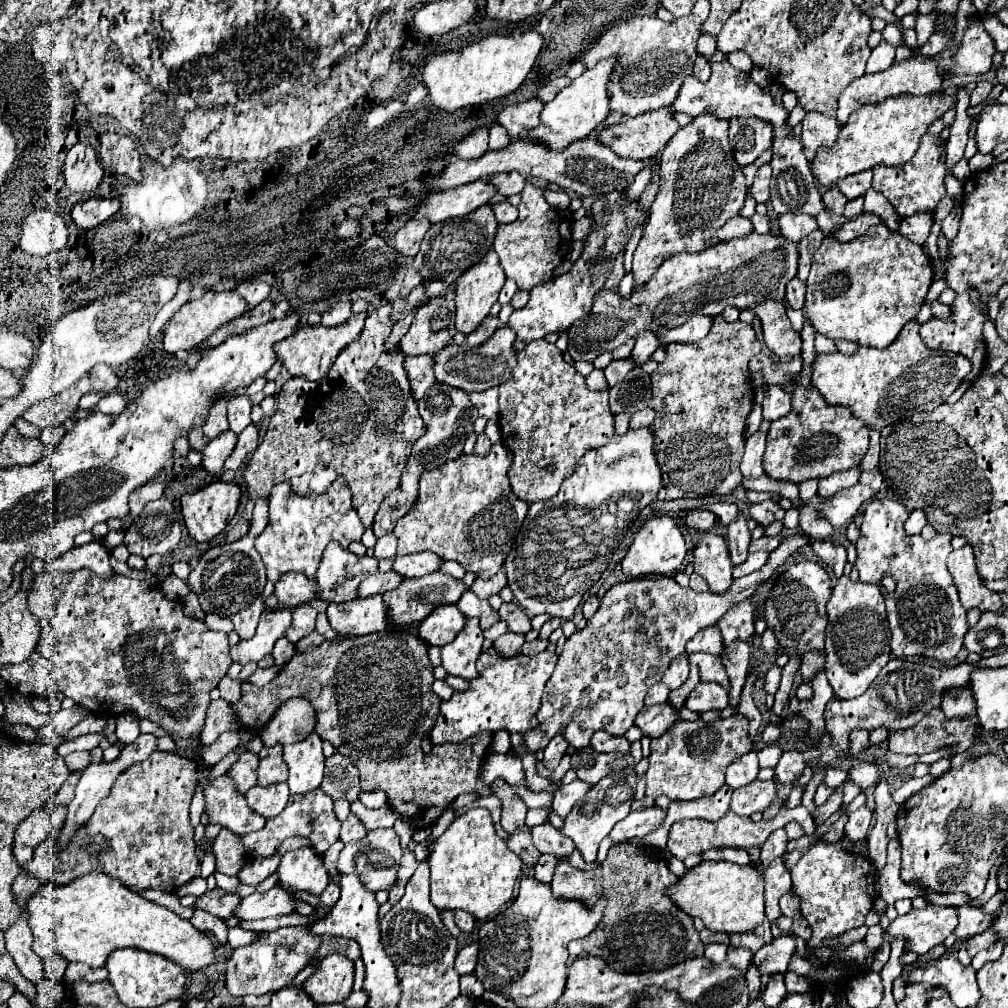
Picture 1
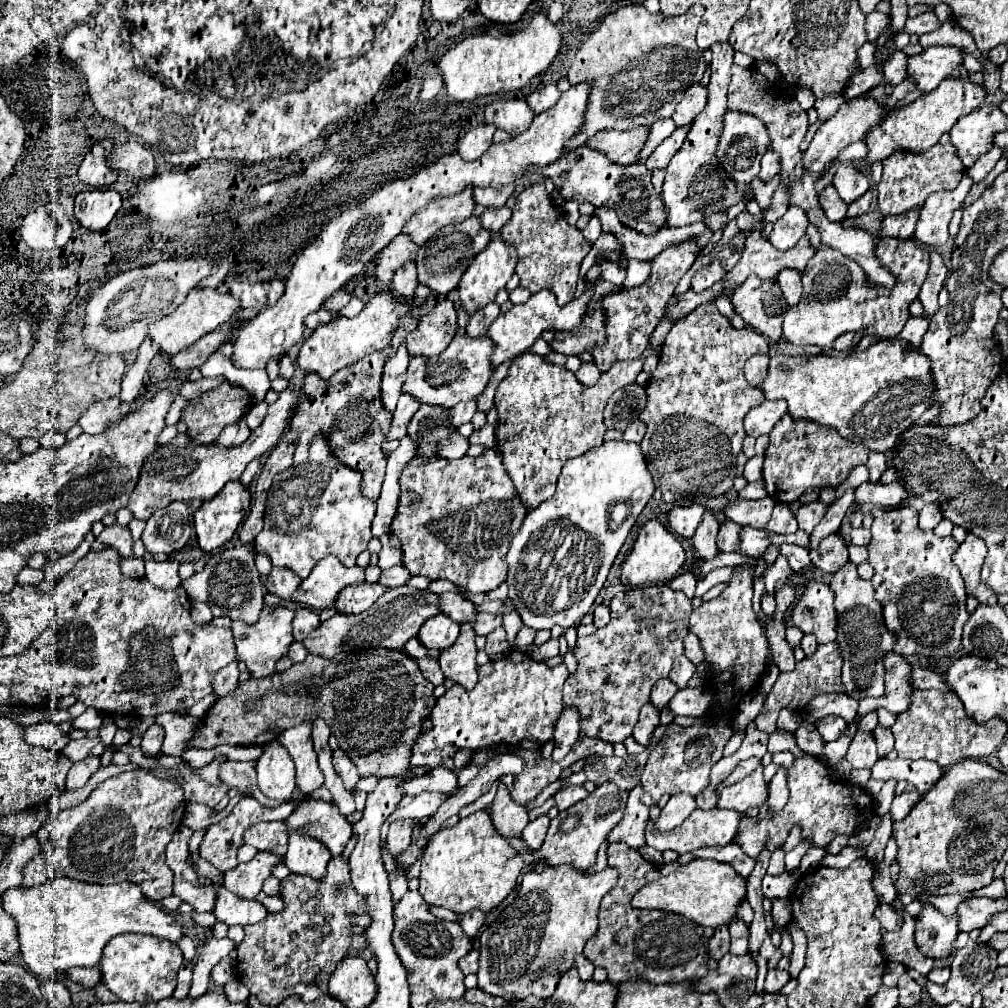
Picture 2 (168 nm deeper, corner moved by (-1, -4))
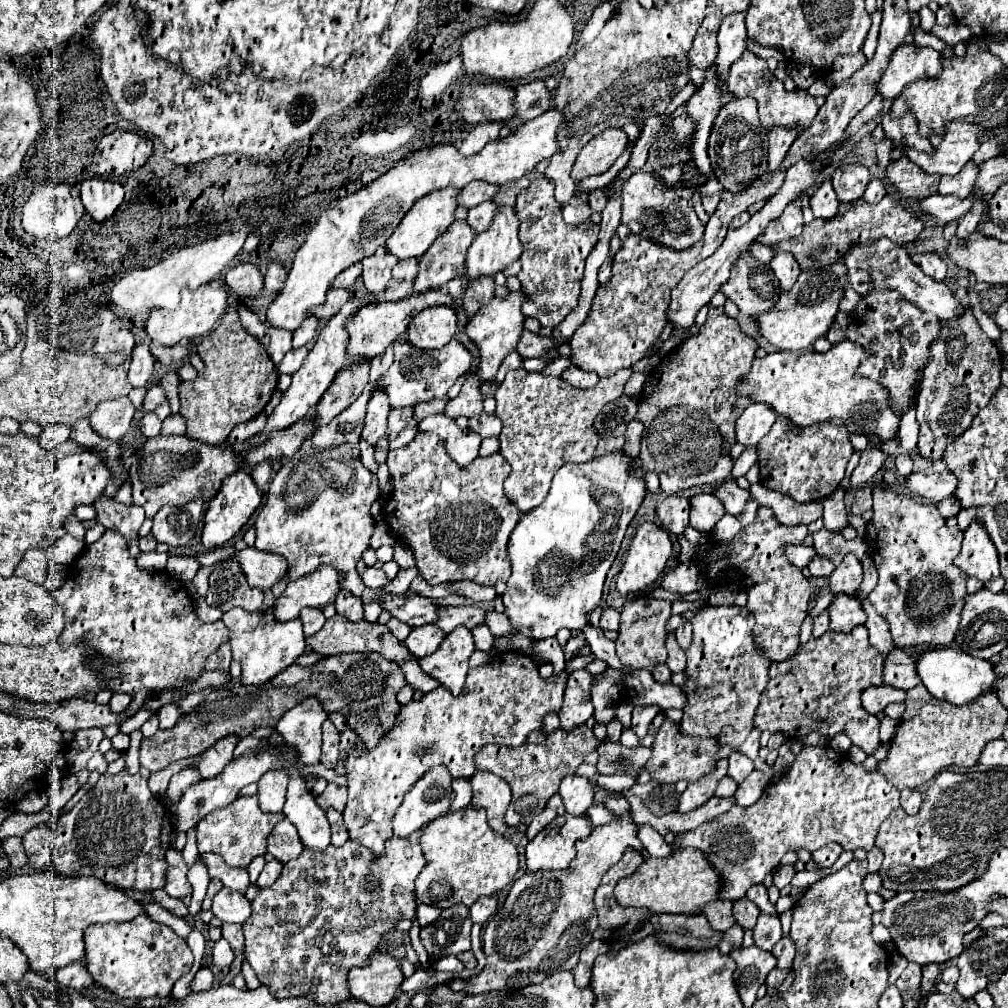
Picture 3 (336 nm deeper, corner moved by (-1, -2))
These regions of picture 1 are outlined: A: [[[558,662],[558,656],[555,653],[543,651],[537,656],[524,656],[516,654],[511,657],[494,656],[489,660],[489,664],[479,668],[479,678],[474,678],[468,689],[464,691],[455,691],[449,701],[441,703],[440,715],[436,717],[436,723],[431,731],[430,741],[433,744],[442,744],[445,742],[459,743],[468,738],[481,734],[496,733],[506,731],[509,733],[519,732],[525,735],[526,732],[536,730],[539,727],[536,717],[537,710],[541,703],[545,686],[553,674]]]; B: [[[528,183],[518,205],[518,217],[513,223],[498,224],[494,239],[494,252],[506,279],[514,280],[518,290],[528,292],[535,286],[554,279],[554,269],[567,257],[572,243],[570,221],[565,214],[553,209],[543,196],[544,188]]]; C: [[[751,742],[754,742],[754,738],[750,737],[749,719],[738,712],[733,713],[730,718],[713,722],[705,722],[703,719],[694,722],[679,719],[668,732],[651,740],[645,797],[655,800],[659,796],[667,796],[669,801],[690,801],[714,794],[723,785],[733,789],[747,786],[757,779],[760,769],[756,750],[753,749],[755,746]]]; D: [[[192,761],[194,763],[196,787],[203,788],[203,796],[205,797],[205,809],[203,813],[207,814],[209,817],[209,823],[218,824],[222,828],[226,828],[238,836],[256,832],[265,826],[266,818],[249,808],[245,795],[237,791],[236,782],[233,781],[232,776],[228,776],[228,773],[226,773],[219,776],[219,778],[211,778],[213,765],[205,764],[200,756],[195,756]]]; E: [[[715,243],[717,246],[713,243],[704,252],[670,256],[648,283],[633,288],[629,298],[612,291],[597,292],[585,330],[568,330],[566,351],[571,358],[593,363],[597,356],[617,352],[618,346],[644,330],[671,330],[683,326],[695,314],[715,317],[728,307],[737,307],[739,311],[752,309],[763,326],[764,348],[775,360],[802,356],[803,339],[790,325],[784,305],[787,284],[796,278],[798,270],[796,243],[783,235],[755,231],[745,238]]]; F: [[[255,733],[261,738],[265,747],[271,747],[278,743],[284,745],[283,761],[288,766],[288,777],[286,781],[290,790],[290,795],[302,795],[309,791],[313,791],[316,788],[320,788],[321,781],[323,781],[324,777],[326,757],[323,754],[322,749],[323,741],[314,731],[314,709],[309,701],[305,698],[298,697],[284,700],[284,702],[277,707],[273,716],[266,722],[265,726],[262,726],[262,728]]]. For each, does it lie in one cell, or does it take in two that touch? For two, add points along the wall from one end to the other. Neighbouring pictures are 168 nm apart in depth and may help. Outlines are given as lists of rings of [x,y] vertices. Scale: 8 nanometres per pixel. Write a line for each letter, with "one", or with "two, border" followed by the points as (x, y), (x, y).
A: one
B: one
C: two, border (753, 749), (750, 749), (734, 760), (726, 768), (726, 784)
D: one
E: two, border (784, 301), (775, 301), (767, 298), (752, 309)
F: two, border (314, 731), (297, 741), (284, 745)

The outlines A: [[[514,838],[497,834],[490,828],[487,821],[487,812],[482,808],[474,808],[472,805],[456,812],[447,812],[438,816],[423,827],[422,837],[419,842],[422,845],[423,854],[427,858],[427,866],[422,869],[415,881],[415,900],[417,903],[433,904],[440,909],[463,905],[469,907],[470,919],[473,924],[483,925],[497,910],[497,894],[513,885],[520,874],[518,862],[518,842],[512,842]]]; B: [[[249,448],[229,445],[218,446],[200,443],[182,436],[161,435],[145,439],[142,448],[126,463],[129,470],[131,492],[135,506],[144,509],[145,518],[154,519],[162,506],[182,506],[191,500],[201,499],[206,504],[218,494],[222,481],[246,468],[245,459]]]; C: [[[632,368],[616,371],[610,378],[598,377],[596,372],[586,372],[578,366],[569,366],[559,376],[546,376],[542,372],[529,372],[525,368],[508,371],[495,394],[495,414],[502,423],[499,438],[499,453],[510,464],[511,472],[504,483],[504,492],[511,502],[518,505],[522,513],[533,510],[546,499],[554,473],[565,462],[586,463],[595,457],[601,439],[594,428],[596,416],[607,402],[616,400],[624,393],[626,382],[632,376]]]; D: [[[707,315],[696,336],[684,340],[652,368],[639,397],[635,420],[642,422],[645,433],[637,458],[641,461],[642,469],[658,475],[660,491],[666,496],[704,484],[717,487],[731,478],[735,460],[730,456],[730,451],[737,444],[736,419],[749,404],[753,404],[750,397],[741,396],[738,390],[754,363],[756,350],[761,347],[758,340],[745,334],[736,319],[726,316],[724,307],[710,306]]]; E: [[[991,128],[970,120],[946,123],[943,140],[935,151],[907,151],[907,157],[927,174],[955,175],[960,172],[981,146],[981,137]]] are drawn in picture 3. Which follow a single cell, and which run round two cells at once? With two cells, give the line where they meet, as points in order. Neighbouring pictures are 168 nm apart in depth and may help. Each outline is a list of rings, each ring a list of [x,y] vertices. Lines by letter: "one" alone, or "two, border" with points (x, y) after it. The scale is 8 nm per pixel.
A: two, border (496, 894), (480, 896), (468, 906)
B: one
C: two, border (559, 376), (578, 388), (591, 387), (601, 379)
D: one
E: one

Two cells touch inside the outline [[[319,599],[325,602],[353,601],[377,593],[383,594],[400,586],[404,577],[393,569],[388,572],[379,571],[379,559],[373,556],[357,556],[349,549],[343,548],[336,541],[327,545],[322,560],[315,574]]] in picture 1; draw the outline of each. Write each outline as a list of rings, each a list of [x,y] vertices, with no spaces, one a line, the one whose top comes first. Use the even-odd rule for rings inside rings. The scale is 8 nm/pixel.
[[[336,541],[327,545],[323,552],[322,560],[319,563],[319,568],[315,574],[317,579],[317,592],[319,599],[325,602],[342,602],[353,601],[360,597],[360,584],[374,574],[380,573],[379,559],[373,556],[357,556],[349,549],[343,548]]]
[[[393,569],[388,572],[365,577],[365,580],[360,584],[360,598],[368,597],[377,593],[383,594],[388,590],[394,590],[400,586],[404,577],[400,573],[394,572]]]

